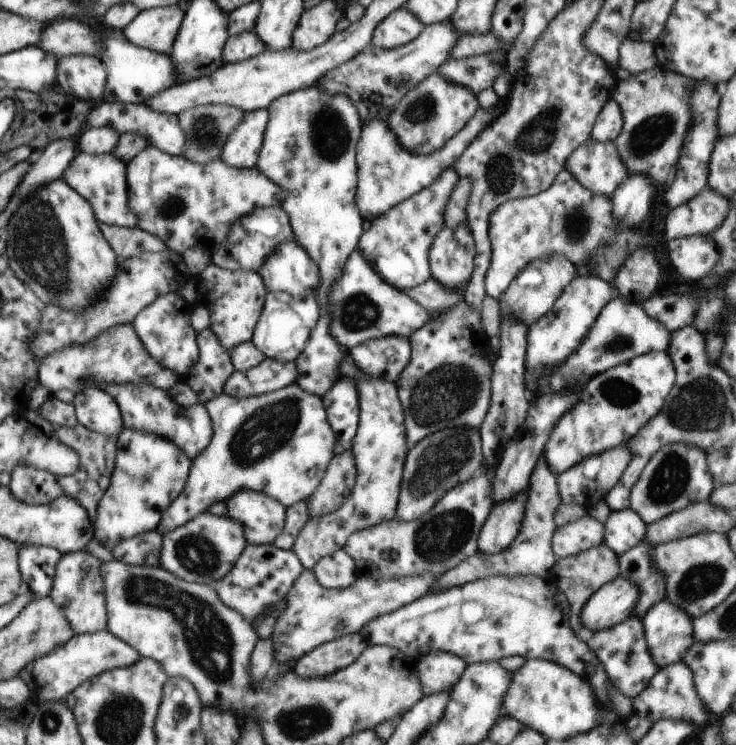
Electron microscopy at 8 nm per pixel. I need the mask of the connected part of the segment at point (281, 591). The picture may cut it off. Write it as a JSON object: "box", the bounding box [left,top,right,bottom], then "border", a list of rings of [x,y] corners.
{"box":[216,545,302,626],"border":[[[248,545],[234,568],[216,582],[216,594],[228,608],[237,610],[253,626],[256,616],[262,614],[264,608],[270,608],[280,598],[284,599],[292,588],[294,581],[302,574],[300,559],[290,551],[283,551],[272,545]]]}

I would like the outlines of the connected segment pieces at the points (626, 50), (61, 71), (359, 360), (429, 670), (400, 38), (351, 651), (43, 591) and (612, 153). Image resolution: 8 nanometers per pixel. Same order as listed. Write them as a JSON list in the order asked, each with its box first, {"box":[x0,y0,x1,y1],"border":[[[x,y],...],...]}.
[{"box":[618,36,658,74],"border":[[[631,36],[626,37],[619,48],[618,68],[629,74],[644,72],[658,64],[655,54],[655,43],[637,41]]]},{"box":[57,55,107,105],"border":[[[70,55],[58,58],[57,82],[64,92],[93,105],[104,102],[107,70],[95,56]]]},{"box":[349,336,410,383],"border":[[[397,336],[367,340],[351,348],[349,356],[362,374],[395,383],[410,362],[410,341]]]},{"box":[418,651,466,694],"border":[[[442,651],[430,652],[418,664],[418,676],[424,694],[450,690],[454,684],[458,684],[464,668],[466,668],[464,660],[454,654]]]},{"box":[371,6,425,49],"border":[[[402,6],[376,26],[371,44],[379,49],[393,49],[412,42],[424,29],[425,24]]]},{"box":[294,633,367,678],"border":[[[352,633],[340,640],[324,643],[305,654],[295,664],[294,672],[298,676],[308,678],[334,674],[350,666],[367,646],[360,633]]]},{"box":[20,545,62,597],"border":[[[20,545],[20,569],[24,585],[39,597],[48,597],[55,568],[62,555],[59,549],[46,545]]]},{"box":[565,138,629,197],"border":[[[592,138],[574,149],[565,169],[583,187],[607,197],[629,177],[613,141],[598,142]]]}]

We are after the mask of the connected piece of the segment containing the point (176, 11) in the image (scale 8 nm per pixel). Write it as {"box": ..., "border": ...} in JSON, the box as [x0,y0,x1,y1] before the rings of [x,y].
{"box":[121,2,188,55],"border":[[[183,2],[140,11],[121,34],[134,46],[169,55],[188,7]]]}

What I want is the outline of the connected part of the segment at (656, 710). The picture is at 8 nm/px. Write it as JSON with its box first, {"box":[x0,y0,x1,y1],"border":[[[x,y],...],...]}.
{"box":[631,661,716,728],"border":[[[683,661],[672,663],[671,665],[659,668],[652,680],[631,699],[632,710],[644,718],[648,718],[651,723],[655,723],[664,716],[672,719],[686,719],[692,722],[696,728],[705,728],[712,724],[716,718],[703,705],[695,687],[693,672]]]}

